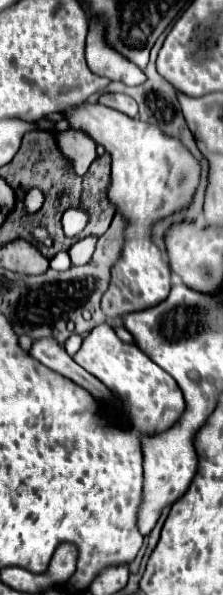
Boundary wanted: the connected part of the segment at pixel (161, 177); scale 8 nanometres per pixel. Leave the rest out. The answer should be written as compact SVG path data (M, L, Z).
M85 101L81 105L73 105L73 109L65 109L65 113L61 115L67 119L71 129L89 133L89 137L93 137L97 145L103 145L111 153L113 173L109 199L115 203L117 211L121 211L131 221L123 255L113 265L111 285L101 301L103 313L109 317L121 317L135 309L141 311L165 301L171 291L171 271L169 265L161 259L159 249L149 239L151 227L157 219L171 215L173 211L191 203L201 171L197 159L181 145L181 141L167 137L155 125L131 119L99 103Z

